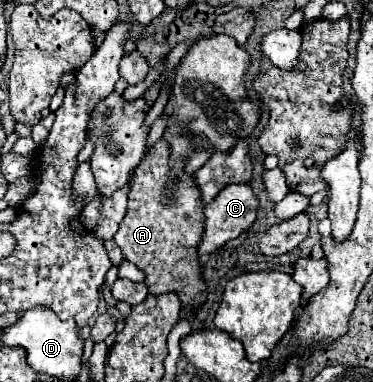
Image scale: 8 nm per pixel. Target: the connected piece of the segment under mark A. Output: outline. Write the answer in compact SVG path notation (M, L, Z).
M158 140L134 170L128 194L128 212L114 236L124 258L134 262L146 274L150 294L174 290L182 302L182 318L190 308L198 308L206 300L206 284L202 280L200 256L196 246L204 232L204 214L194 178L184 174L182 162L168 158L170 148Z

